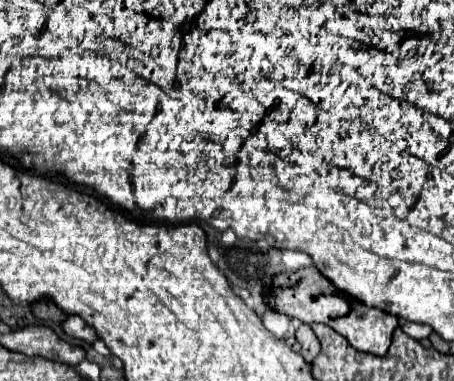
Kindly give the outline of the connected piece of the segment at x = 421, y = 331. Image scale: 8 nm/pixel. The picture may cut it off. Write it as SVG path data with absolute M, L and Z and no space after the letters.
M410 321L402 325L402 331L404 331L408 337L416 339L416 341L420 341L420 339L424 339L424 337L428 337L428 335L432 333L430 325L424 325L424 323L410 323Z

